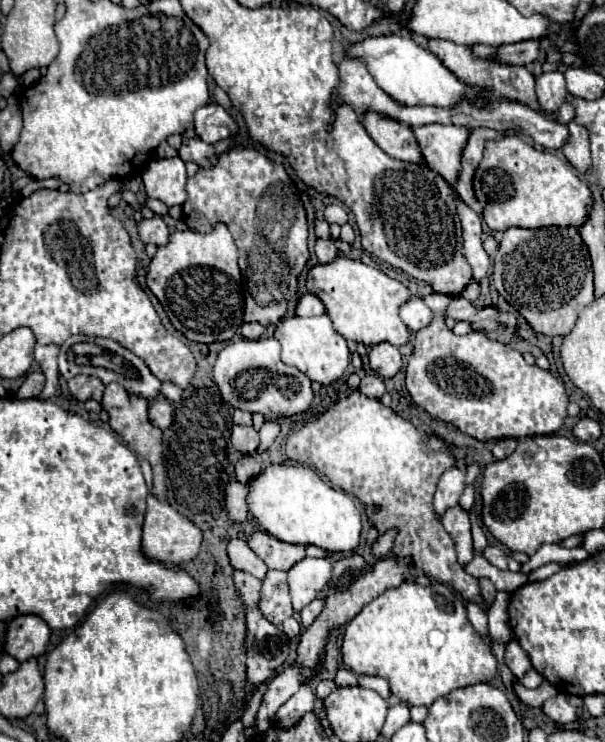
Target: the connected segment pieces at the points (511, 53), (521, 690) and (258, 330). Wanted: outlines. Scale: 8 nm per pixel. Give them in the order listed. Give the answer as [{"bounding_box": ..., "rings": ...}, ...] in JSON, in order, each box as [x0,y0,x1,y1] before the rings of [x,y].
[{"bounding_box":[498,40,540,66],"rings":[[[524,40],[524,42],[500,46],[498,60],[504,62],[504,64],[526,66],[530,62],[536,62],[538,56],[540,56],[540,42],[536,42],[536,40]]]},{"bounding_box":[514,678,558,708],"rings":[[[516,678],[516,686],[514,686],[514,692],[518,694],[520,702],[526,706],[526,708],[540,708],[544,704],[544,700],[552,698],[558,694],[558,690],[550,684],[550,682],[544,682],[544,686],[536,688],[536,690],[528,690],[522,686],[520,678]]]},{"bounding_box":[242,322,264,340],"rings":[[[250,322],[250,324],[244,324],[242,326],[242,336],[248,338],[248,340],[258,340],[264,332],[264,326],[260,326],[258,322]]]}]

